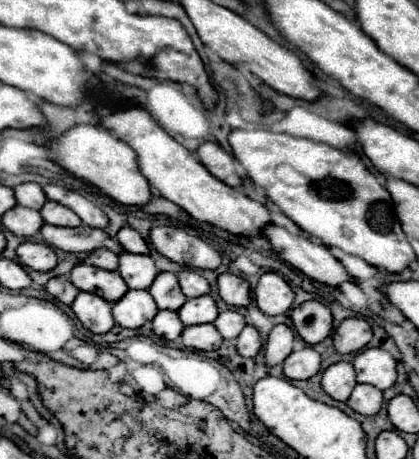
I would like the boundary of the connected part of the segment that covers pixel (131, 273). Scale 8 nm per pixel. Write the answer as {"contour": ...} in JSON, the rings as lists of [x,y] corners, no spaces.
{"contour":[[[121,252],[119,254],[117,272],[127,282],[129,288],[143,288],[143,290],[149,288],[151,280],[155,280],[155,276],[159,274],[151,256],[131,254],[131,252]]]}

